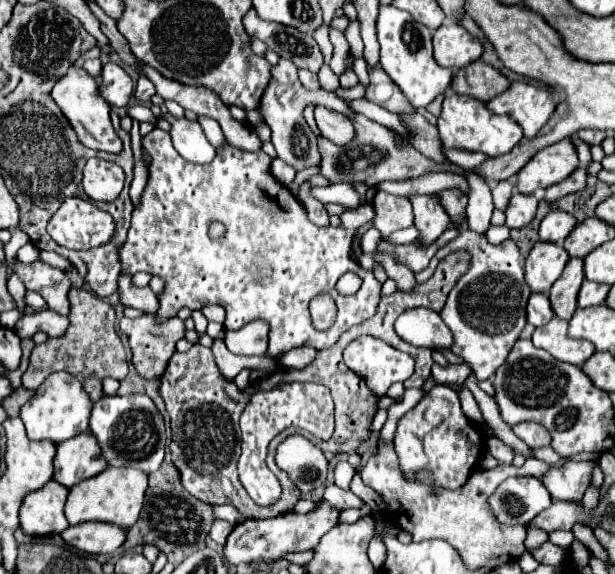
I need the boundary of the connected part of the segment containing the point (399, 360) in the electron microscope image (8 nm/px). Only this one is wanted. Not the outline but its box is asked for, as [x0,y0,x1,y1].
[343,336,413,397]

